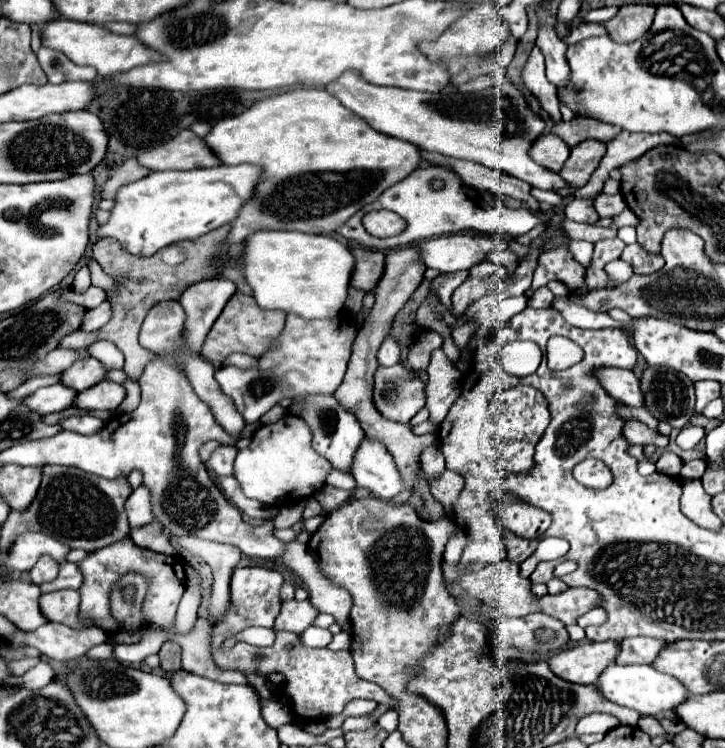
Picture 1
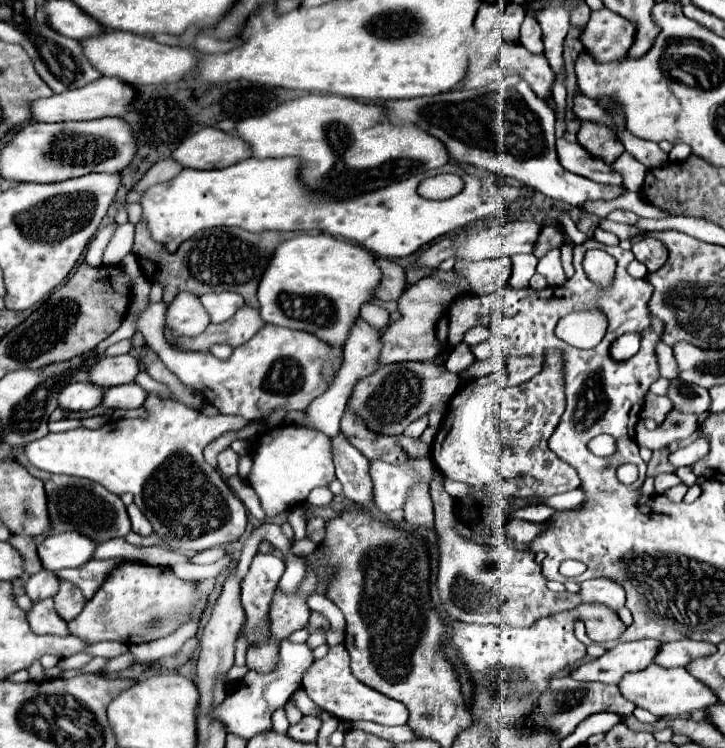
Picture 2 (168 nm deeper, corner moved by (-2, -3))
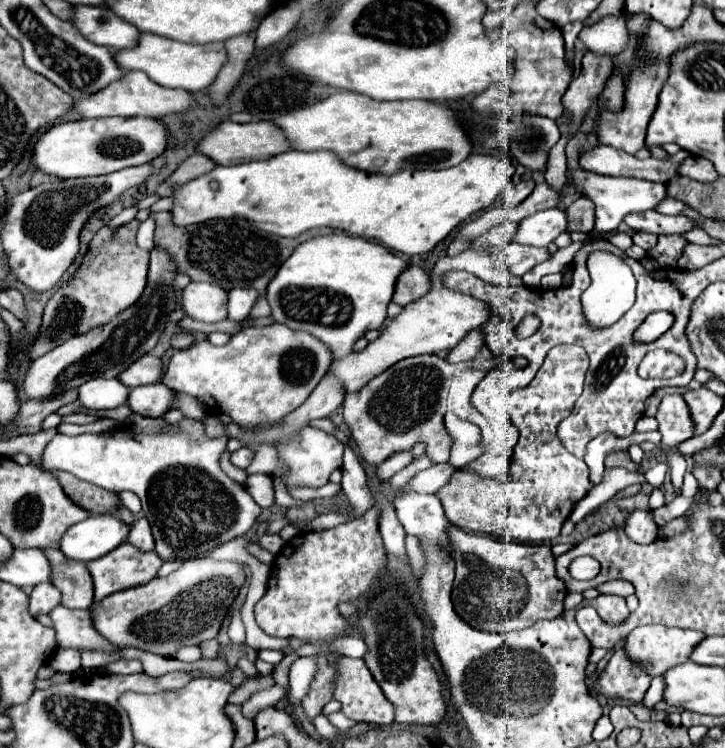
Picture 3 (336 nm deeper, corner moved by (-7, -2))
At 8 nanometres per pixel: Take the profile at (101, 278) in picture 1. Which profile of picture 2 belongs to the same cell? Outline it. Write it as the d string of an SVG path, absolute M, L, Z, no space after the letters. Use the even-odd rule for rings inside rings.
M165 302L151 304L139 316L137 330L179 380L203 394L221 414L237 414L251 422L265 420L275 410L305 410L311 400L327 390L323 388L321 376L323 360L327 360L327 346L309 332L265 324L249 342L237 346L227 360L219 360L211 352L187 352L167 344L163 336L165 310Z

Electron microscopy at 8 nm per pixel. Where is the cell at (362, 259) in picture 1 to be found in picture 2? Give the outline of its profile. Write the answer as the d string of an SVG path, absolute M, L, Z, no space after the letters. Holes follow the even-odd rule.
M377 258L377 264L379 264L381 272L383 272L383 280L381 280L375 296L377 296L379 300L385 300L385 302L389 302L389 300L399 300L399 296L401 296L401 294L405 292L405 288L407 288L405 270L403 270L399 264L395 264L395 262L387 260L387 258Z

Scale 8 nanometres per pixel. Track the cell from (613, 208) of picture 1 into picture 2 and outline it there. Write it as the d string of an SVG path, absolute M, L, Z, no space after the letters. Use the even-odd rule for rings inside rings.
M613 210L607 218L609 218L609 220L615 220L615 222L621 222L621 224L635 224L635 222L639 220L637 214L627 212L627 210Z

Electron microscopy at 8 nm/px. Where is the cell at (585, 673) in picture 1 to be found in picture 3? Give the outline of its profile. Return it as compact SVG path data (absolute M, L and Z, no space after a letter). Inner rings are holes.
M644 625L644 627L636 627L628 635L624 651L626 651L628 659L632 659L634 663L640 663L644 667L644 671L648 671L650 677L658 677L664 671L668 671L670 667L674 667L676 663L686 663L694 645L700 643L702 639L704 639L704 635L700 631L670 629L664 625Z

